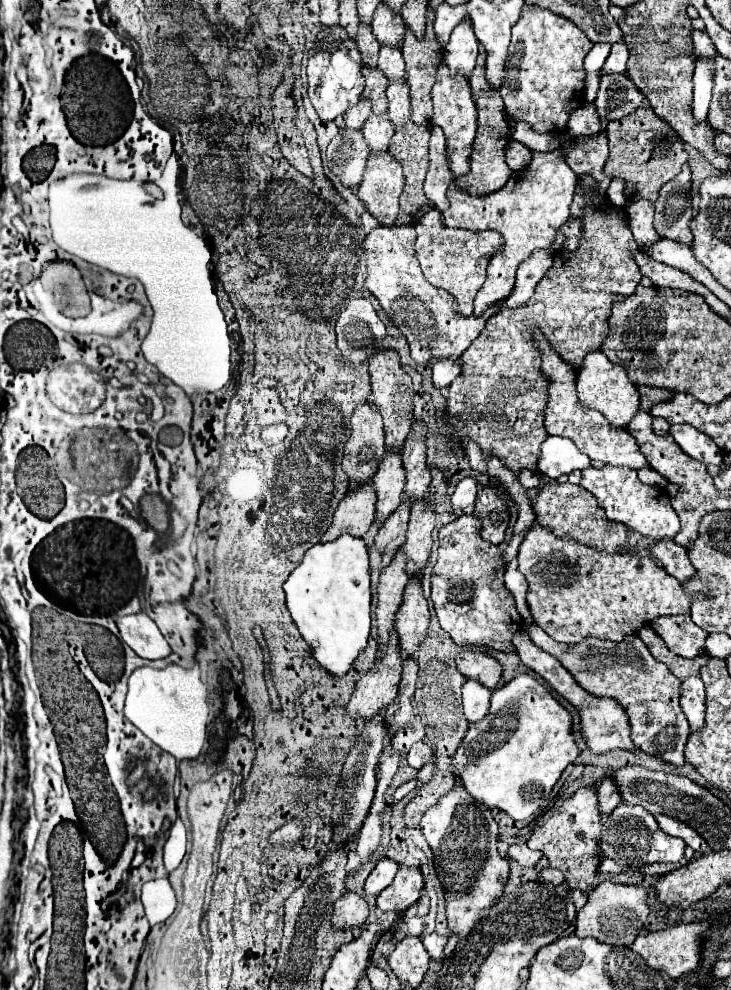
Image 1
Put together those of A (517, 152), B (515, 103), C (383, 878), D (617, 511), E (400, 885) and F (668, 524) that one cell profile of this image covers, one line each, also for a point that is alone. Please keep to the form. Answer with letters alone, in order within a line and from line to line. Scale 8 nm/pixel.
A
B
C
D F
E

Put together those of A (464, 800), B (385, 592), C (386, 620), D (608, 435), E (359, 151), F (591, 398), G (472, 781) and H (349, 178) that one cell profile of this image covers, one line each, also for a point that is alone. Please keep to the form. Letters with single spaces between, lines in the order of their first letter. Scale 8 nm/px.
A
B C
D
E H
F
G

